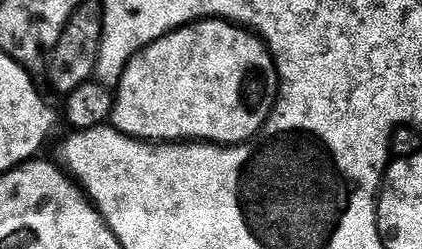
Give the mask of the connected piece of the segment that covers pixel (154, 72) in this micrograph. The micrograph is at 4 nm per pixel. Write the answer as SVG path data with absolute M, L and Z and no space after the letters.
M200 19L148 43L129 60L115 88L111 126L146 143L215 143L236 145L254 139L277 105L279 80L269 46L252 31L226 19Z

